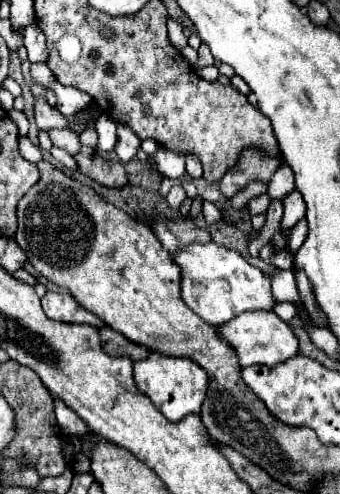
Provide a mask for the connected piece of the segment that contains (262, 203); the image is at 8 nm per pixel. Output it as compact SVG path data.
M264 193L264 195L260 195L260 197L256 197L256 199L252 199L252 201L248 203L250 217L254 217L254 215L260 215L260 213L266 213L268 205L270 205L270 197L268 197L266 193Z

